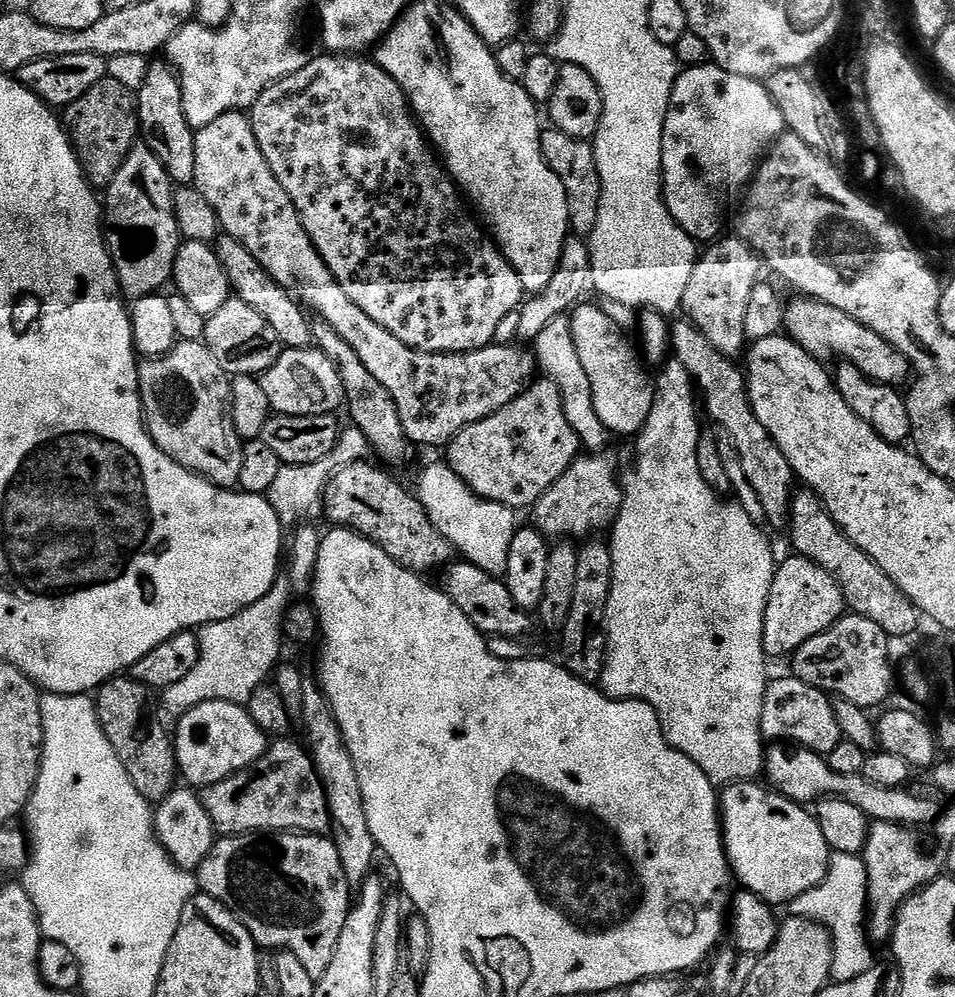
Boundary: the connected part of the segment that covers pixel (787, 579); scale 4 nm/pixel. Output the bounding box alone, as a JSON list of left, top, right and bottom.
[764,556,846,658]

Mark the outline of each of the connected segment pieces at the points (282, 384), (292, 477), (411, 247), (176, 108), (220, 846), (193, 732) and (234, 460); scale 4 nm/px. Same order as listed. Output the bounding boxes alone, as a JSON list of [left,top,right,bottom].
[[259,348,345,416],[266,426,370,530],[250,54,526,352],[136,59,196,186],[194,832,350,980],[174,702,270,790],[138,340,244,489]]

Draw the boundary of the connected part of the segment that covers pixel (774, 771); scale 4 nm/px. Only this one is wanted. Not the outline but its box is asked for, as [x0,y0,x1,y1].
[764,743,938,826]

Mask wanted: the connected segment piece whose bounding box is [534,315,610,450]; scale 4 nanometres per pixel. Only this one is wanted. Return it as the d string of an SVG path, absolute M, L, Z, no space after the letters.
M567 315L554 318L554 322L550 322L550 326L542 330L542 334L538 334L538 338L534 341L534 355L539 371L547 379L552 380L554 386L558 386L562 394L562 406L566 410L566 422L574 426L581 445L588 450L607 449L610 433L606 426L602 426L598 410L594 410L594 394L590 390L590 378L586 378L586 370L578 359L578 346L574 346L572 321Z

